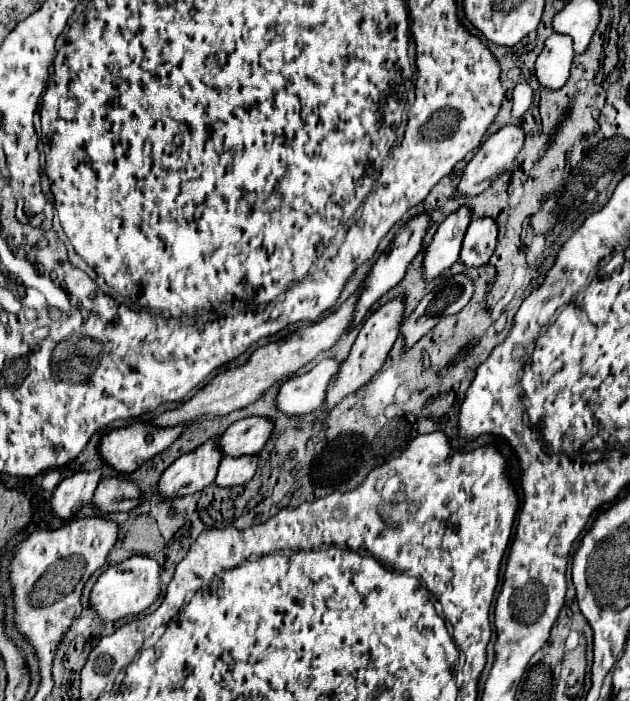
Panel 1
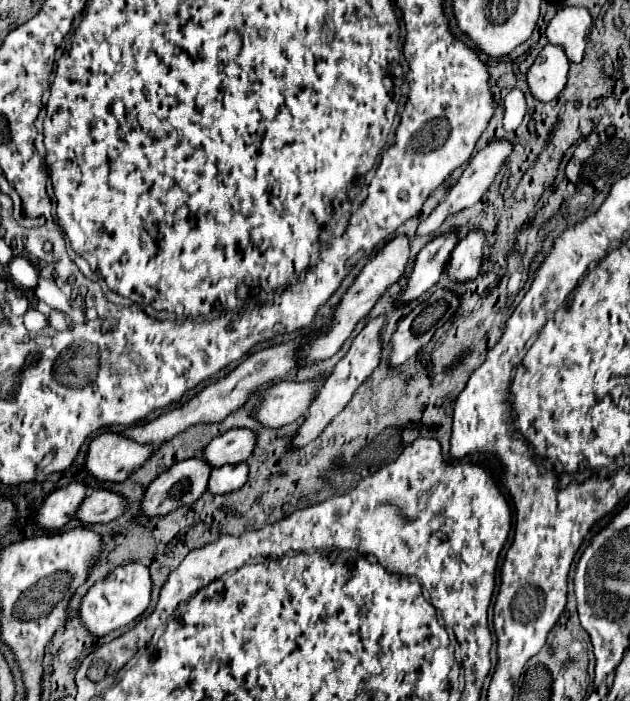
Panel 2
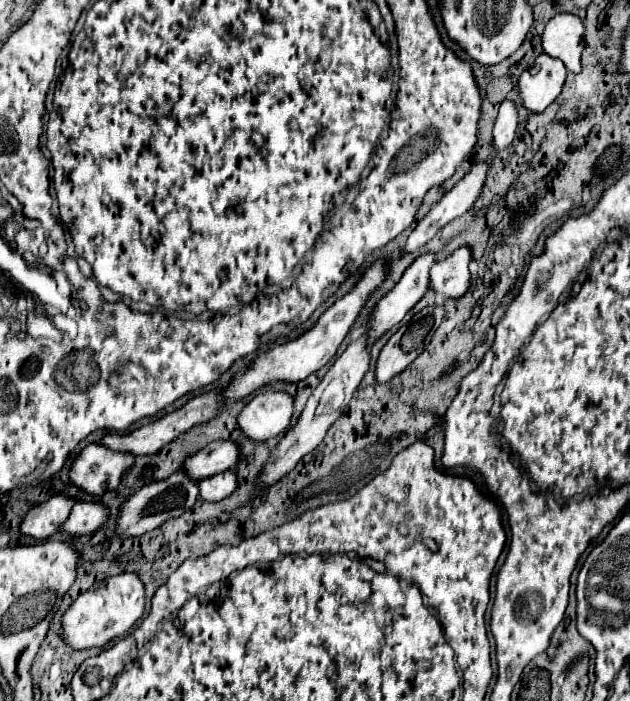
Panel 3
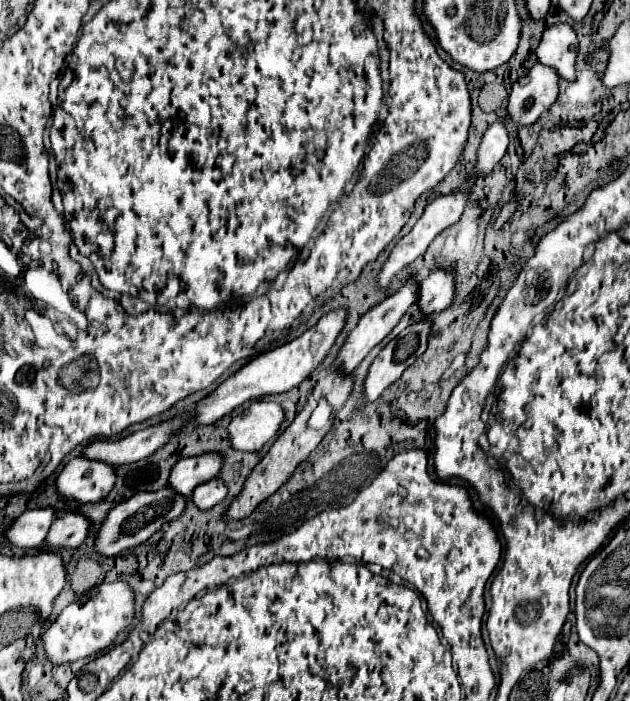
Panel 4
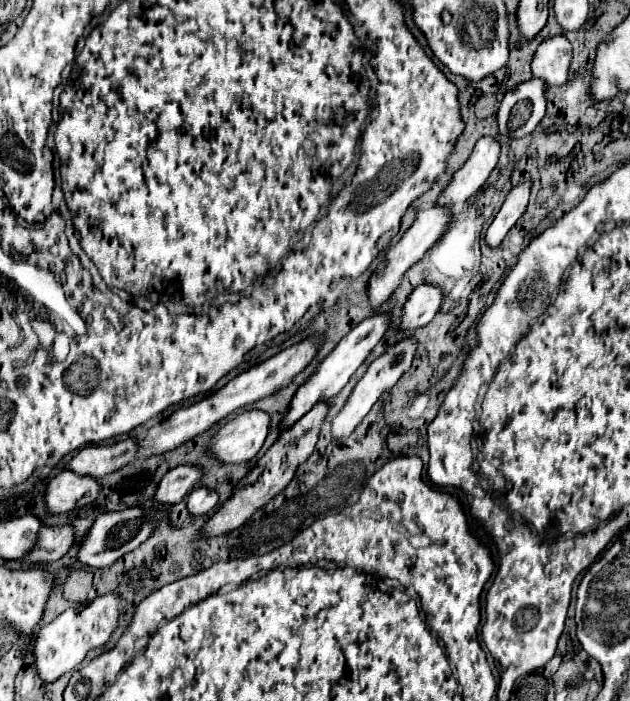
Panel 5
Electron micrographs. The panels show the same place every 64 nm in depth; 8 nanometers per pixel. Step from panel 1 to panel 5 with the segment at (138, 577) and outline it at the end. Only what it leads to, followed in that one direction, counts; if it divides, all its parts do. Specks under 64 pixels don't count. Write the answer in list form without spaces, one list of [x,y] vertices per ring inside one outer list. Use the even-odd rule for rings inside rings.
[[[106,594],[96,598],[92,604],[84,606],[82,610],[66,610],[64,614],[60,614],[56,620],[52,620],[48,626],[44,626],[32,646],[32,656],[34,656],[34,670],[38,672],[40,680],[44,684],[56,682],[62,674],[74,670],[84,656],[106,644],[106,640],[110,638],[110,634],[114,632],[114,628],[118,626],[118,616],[120,616],[120,600],[116,594]]]

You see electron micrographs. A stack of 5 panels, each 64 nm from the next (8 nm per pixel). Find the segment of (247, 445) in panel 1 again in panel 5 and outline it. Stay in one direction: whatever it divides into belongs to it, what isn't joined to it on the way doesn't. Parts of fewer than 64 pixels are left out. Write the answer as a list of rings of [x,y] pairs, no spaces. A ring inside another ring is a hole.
[[[178,466],[170,470],[158,484],[154,502],[160,506],[174,506],[178,504],[198,482],[200,468],[198,466]]]

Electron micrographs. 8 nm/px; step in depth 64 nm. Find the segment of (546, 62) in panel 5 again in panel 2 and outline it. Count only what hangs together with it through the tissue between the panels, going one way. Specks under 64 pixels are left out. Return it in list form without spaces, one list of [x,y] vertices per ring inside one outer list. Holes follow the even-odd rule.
[[[562,8],[546,28],[548,44],[560,46],[572,64],[580,64],[586,48],[592,18],[586,8]]]

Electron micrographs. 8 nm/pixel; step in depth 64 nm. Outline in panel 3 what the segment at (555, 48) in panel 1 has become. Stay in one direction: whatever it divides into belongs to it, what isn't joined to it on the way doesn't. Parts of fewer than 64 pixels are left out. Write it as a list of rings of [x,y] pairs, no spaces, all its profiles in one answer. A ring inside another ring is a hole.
[[[540,54],[534,60],[532,68],[522,72],[518,78],[516,88],[522,106],[530,114],[544,112],[562,92],[566,74],[568,72],[560,60],[552,60],[550,56]]]

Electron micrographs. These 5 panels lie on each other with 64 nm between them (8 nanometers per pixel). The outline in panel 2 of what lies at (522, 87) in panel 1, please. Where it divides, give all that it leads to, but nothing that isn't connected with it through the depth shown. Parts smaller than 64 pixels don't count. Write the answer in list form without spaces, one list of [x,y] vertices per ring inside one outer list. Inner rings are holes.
[[[513,88],[504,98],[504,118],[502,128],[506,136],[512,136],[516,132],[524,114],[526,114],[526,95],[523,91]]]

